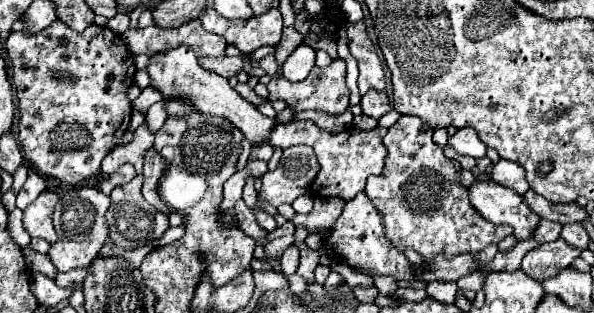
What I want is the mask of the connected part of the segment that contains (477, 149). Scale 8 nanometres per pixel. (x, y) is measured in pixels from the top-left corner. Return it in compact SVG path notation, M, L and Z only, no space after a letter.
M461 128L453 138L449 138L449 146L453 146L459 154L467 154L473 158L483 158L487 146L479 140L473 128Z

